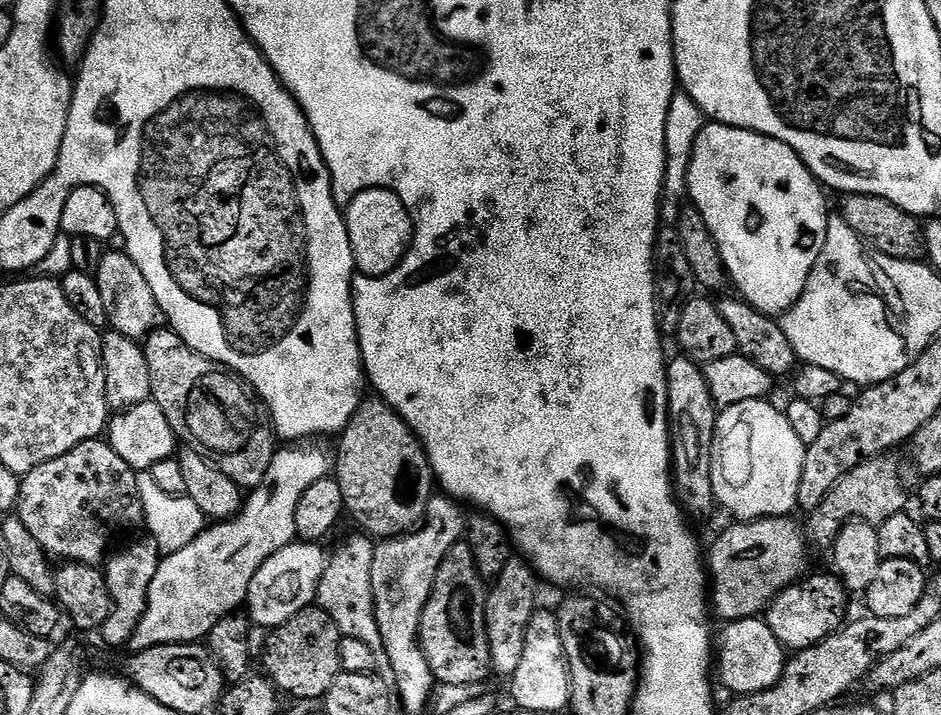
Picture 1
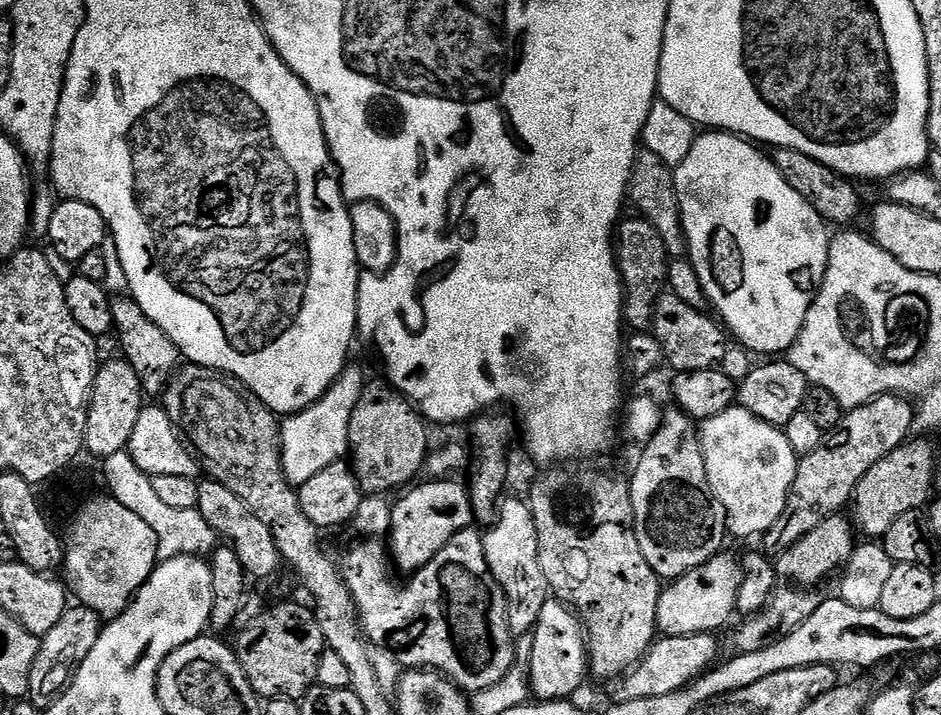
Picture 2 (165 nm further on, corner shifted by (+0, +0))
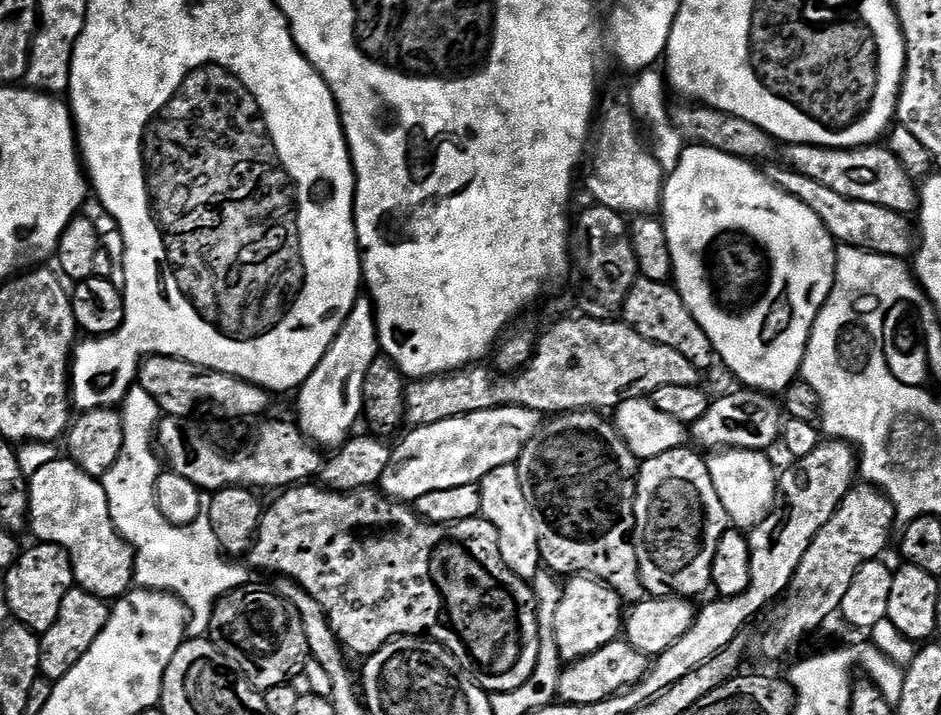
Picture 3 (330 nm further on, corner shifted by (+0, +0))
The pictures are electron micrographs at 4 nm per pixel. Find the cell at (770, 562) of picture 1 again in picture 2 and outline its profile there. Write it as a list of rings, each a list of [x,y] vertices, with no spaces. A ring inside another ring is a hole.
[[[724,550],[721,551],[720,555],[710,558],[710,562],[690,570],[685,576],[681,576],[679,580],[671,581],[660,594],[657,629],[665,636],[693,636],[696,632],[719,633],[719,628],[732,615],[737,615],[738,590],[743,577],[741,561],[737,557],[735,560],[728,553],[728,550]]]

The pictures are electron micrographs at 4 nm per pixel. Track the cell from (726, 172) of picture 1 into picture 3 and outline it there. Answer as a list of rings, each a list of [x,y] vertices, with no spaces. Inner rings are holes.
[[[701,144],[685,147],[682,158],[673,172],[667,173],[664,182],[664,203],[662,205],[662,223],[669,243],[670,258],[672,259],[672,275],[674,287],[679,292],[682,302],[686,302],[686,310],[694,314],[694,322],[706,330],[706,338],[714,346],[719,363],[725,364],[734,375],[740,379],[739,383],[746,388],[755,388],[758,392],[782,394],[792,381],[801,375],[804,366],[804,355],[808,339],[812,333],[814,322],[834,286],[836,273],[837,241],[822,226],[822,218],[810,210],[810,206],[802,206],[798,198],[783,192],[777,184],[773,184],[763,171],[759,172],[757,165],[750,160],[743,160],[730,154],[722,154],[722,150],[707,148]]]

